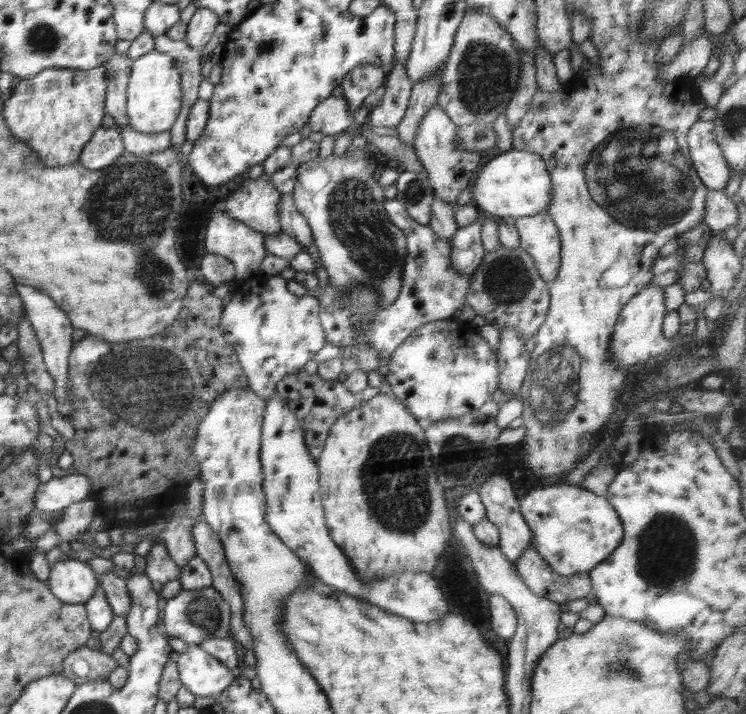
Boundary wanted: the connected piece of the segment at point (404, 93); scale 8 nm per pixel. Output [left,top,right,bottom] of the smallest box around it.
[369,64,413,128]

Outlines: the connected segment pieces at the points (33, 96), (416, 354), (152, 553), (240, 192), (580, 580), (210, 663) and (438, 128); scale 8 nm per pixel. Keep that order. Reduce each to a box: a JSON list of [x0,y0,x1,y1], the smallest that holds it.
[[4,65,108,166],[386,320,500,428],[145,541,180,586],[224,176,282,235],[515,544,593,603],[176,644,236,697],[413,105,482,206]]

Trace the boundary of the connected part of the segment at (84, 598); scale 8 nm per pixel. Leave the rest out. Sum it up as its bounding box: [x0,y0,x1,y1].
[50,558,99,604]

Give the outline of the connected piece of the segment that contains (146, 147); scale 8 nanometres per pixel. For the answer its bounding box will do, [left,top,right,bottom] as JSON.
[117,126,171,155]

